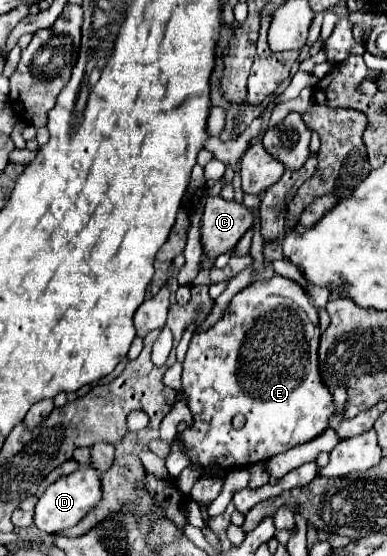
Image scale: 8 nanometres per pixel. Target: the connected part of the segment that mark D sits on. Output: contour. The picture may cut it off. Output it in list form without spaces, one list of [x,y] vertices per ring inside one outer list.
[[[81,466],[79,470],[75,470],[73,474],[59,478],[57,482],[53,482],[43,496],[39,498],[37,506],[35,506],[35,516],[33,516],[33,524],[45,532],[45,534],[55,534],[67,528],[73,528],[101,498],[101,486],[99,486],[99,472],[91,470],[91,466]]]

